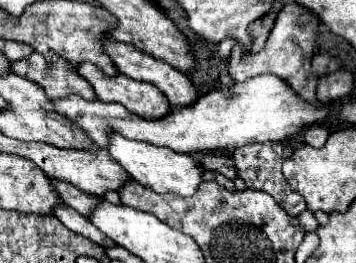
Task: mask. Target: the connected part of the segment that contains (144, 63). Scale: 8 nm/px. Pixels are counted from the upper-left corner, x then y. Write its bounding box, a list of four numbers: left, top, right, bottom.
[104,40,198,106]

